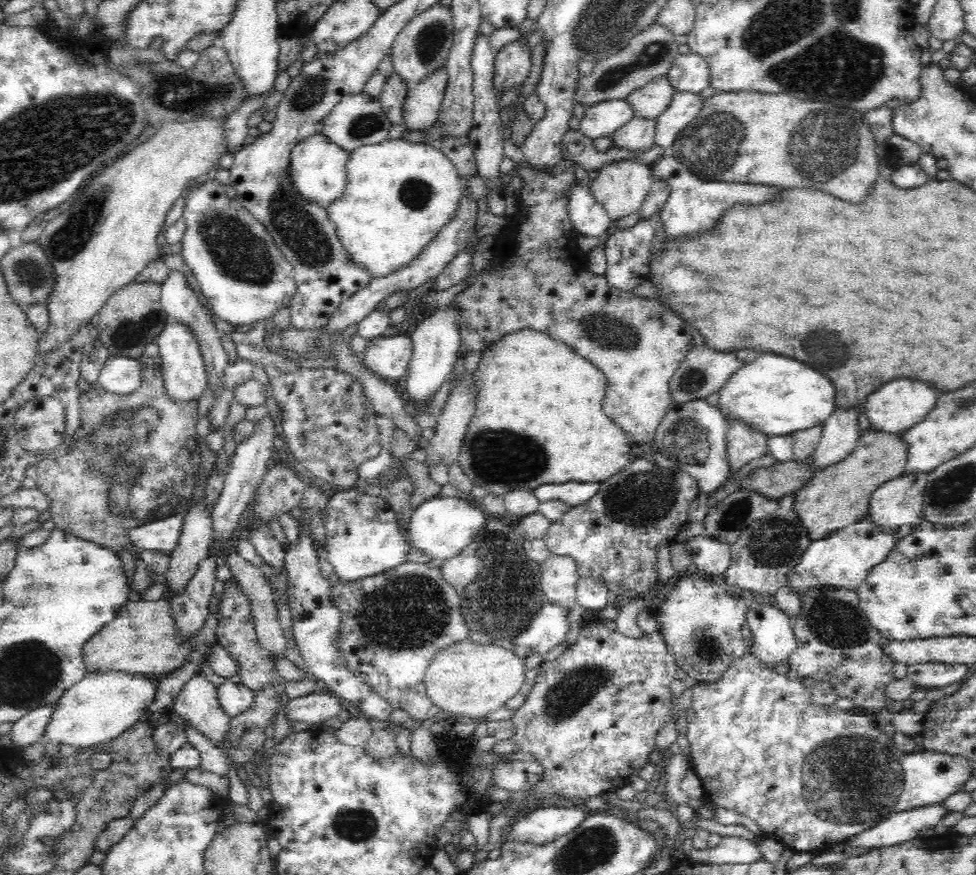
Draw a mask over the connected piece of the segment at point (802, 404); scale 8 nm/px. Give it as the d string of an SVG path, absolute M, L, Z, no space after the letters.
M764 352L753 362L744 363L738 372L734 372L734 376L718 392L718 407L727 422L740 421L746 427L750 427L752 431L762 433L767 438L787 436L798 430L823 426L836 410L837 390L834 389L834 384L828 376L818 374L816 370L804 366L802 362L786 358L786 356L776 356L772 352Z

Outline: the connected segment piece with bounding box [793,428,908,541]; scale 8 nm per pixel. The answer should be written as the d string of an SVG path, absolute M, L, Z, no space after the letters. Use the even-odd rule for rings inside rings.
M871 428L862 432L854 450L844 460L814 474L804 488L793 494L794 511L809 533L810 540L820 540L840 528L861 521L869 512L871 495L884 482L903 475L907 458L902 434Z

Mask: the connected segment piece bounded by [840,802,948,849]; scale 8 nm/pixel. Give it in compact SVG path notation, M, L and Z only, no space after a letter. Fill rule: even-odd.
M940 803L892 813L886 820L878 821L874 828L867 828L866 832L860 832L848 840L840 849L847 846L876 849L913 840L919 837L922 830L940 823L941 818L948 813Z

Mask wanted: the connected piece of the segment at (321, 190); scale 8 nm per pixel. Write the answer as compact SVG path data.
M316 132L304 137L291 153L289 174L293 188L296 188L306 200L314 201L327 209L332 201L342 196L346 186L348 160L349 155L346 150L334 144L324 133Z

